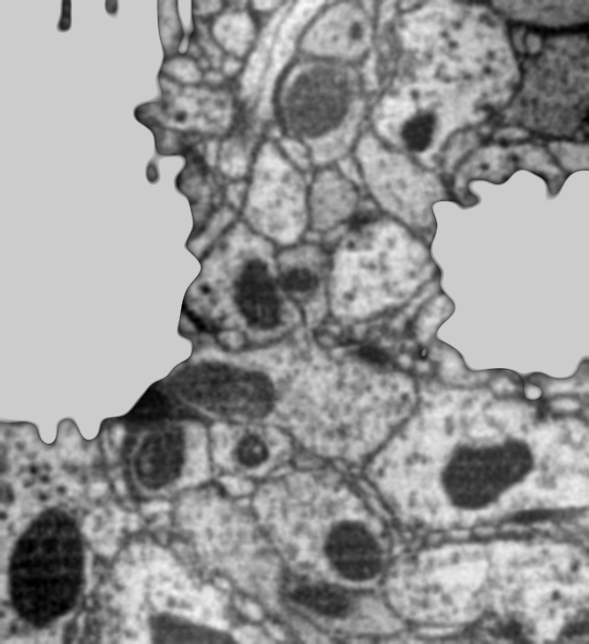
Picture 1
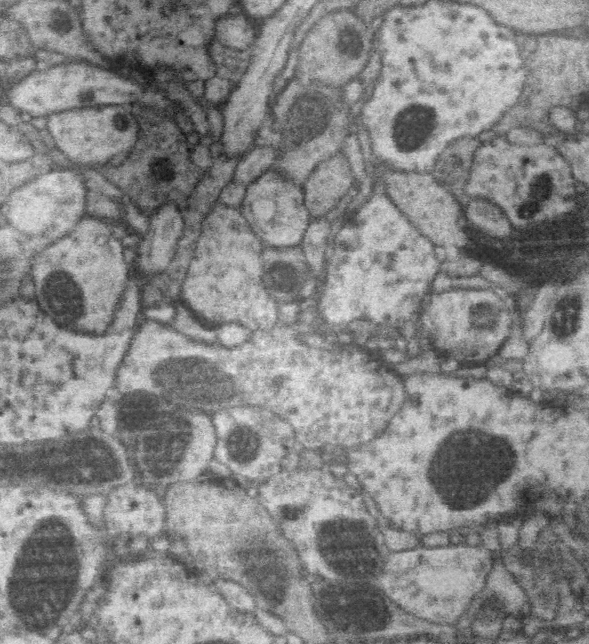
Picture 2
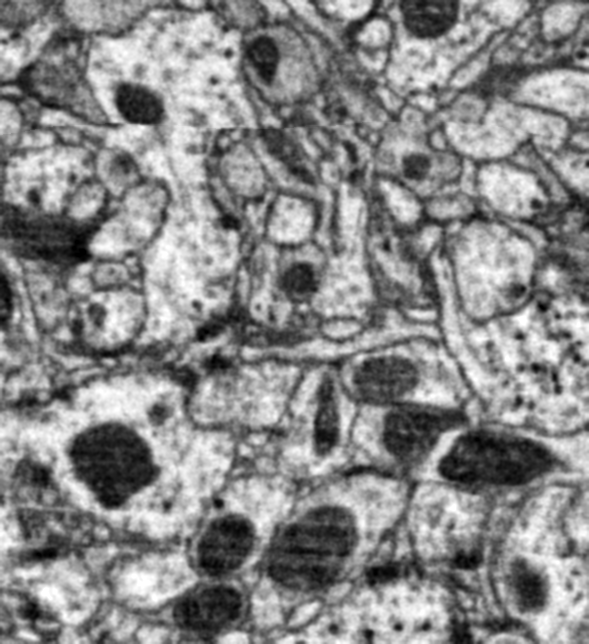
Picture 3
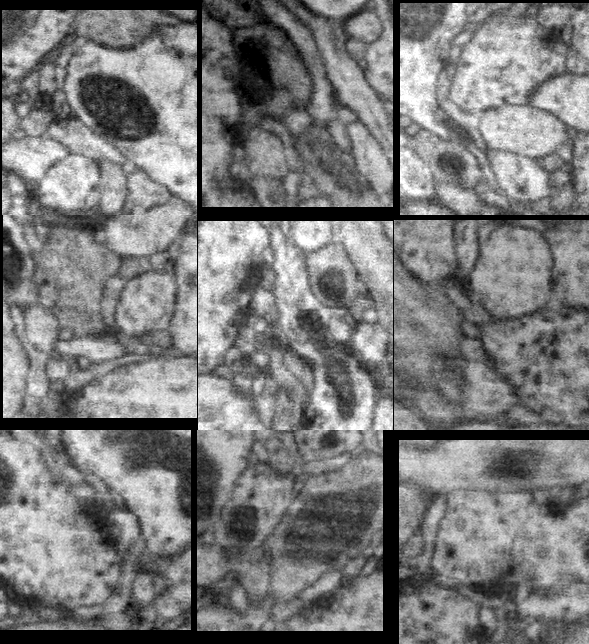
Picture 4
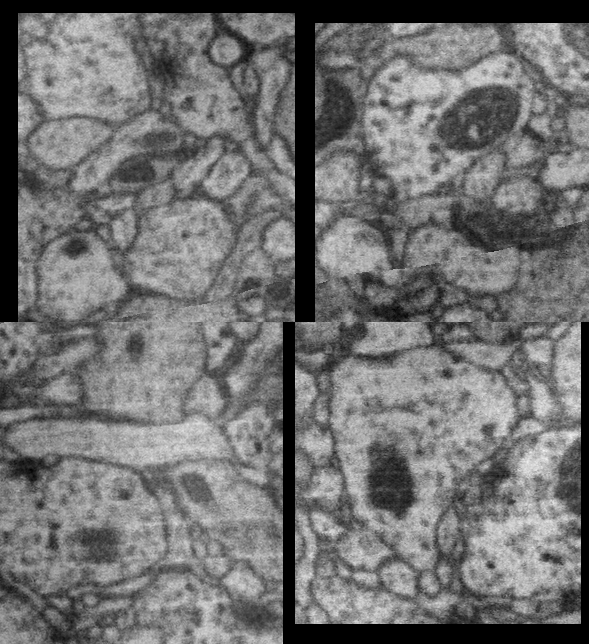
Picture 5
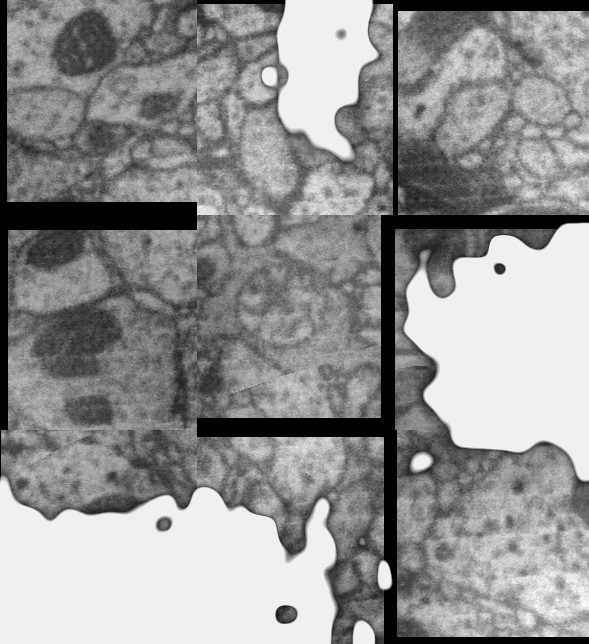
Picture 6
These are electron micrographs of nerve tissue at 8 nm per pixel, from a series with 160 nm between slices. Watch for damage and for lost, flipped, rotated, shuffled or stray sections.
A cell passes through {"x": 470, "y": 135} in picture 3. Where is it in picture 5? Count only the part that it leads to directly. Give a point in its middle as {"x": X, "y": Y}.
{"x": 62, "y": 144}

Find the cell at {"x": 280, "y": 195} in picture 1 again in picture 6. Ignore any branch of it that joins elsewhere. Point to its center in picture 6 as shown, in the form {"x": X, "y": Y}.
{"x": 254, "y": 216}

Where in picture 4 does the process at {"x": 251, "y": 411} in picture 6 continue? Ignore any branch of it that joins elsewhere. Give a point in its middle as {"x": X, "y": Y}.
{"x": 489, "y": 459}

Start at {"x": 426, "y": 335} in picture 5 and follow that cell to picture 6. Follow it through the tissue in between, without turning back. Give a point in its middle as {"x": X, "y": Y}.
{"x": 363, "y": 387}

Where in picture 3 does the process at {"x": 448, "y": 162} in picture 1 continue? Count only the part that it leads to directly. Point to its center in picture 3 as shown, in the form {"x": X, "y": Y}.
{"x": 114, "y": 169}

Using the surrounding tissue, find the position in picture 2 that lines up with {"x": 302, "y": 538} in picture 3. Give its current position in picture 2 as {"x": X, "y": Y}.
{"x": 267, "y": 538}

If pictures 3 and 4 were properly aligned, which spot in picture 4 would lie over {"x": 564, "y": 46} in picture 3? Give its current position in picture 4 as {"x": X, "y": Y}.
{"x": 552, "y": 49}

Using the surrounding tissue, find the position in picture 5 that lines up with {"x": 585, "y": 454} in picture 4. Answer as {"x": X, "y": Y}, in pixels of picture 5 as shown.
{"x": 10, "y": 440}

